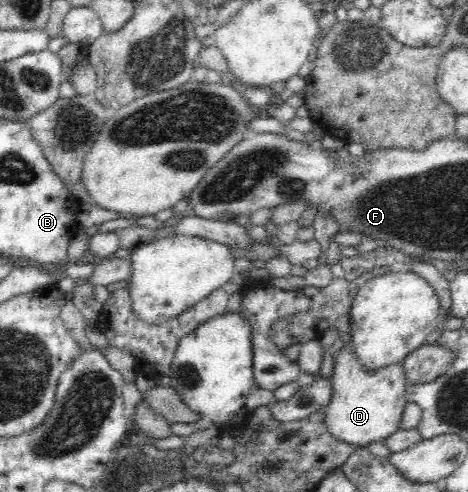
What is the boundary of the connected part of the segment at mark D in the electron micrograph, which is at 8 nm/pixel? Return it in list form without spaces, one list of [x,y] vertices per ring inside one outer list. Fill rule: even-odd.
[[[343,346],[334,361],[332,375],[333,395],[326,407],[325,424],[337,440],[366,447],[369,442],[381,442],[399,429],[399,420],[405,406],[408,386],[405,368],[401,363],[389,364],[380,370],[369,370],[357,359],[350,346]]]

